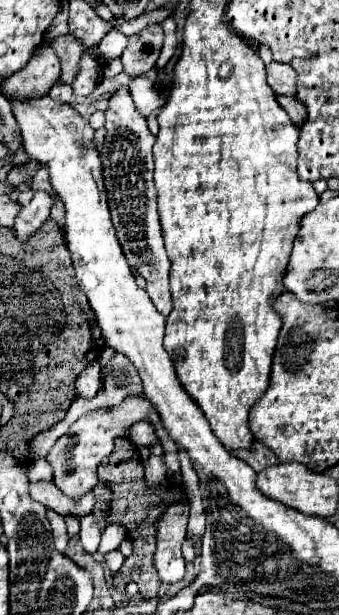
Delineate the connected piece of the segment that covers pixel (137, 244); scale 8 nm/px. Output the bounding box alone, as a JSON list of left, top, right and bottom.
[101,87,171,315]

